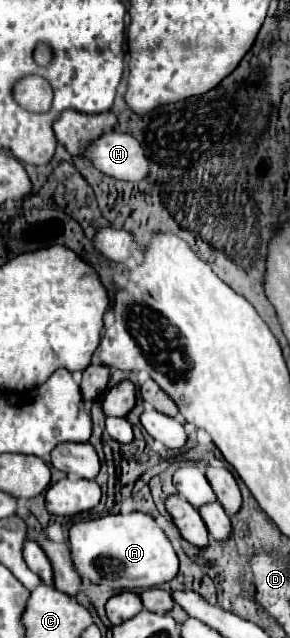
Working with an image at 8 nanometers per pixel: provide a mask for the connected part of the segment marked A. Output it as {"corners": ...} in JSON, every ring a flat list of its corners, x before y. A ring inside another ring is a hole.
{"corners":[[142,512,80,520,72,524,68,544,76,572,82,578,88,578,94,584,104,584,112,590,146,590,170,582,178,574,178,556,170,540,156,520]]}

